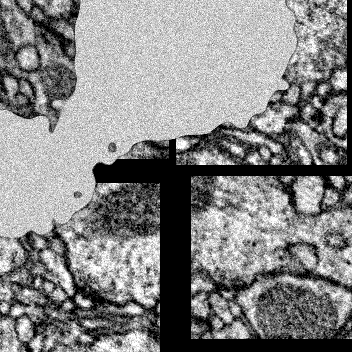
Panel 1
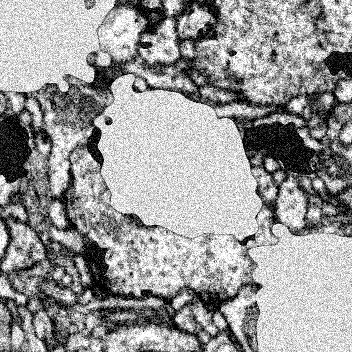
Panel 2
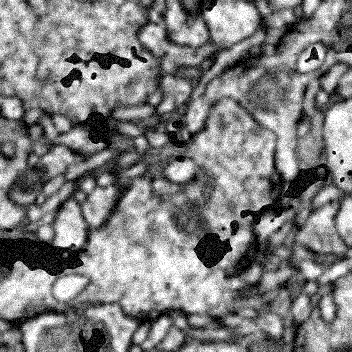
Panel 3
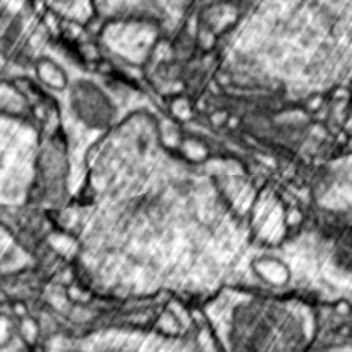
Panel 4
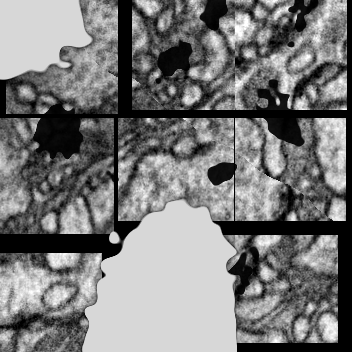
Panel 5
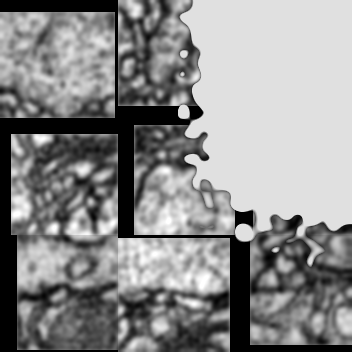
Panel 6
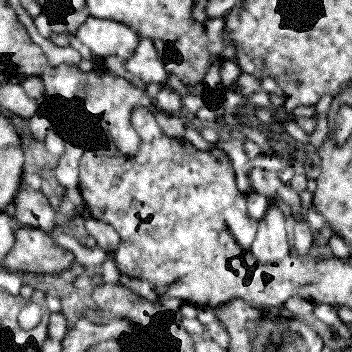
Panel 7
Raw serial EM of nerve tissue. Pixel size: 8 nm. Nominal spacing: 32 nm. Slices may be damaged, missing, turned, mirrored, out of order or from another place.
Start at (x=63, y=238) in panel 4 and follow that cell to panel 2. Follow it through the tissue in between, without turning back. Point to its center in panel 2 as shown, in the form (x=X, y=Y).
(x=71, y=238)

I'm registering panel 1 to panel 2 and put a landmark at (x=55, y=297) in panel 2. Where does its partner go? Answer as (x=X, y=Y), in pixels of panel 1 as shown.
(x=38, y=304)

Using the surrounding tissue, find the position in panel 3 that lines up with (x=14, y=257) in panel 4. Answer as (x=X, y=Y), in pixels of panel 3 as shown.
(x=314, y=237)

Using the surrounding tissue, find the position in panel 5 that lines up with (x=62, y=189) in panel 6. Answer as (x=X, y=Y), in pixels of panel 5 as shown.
(x=60, y=181)

